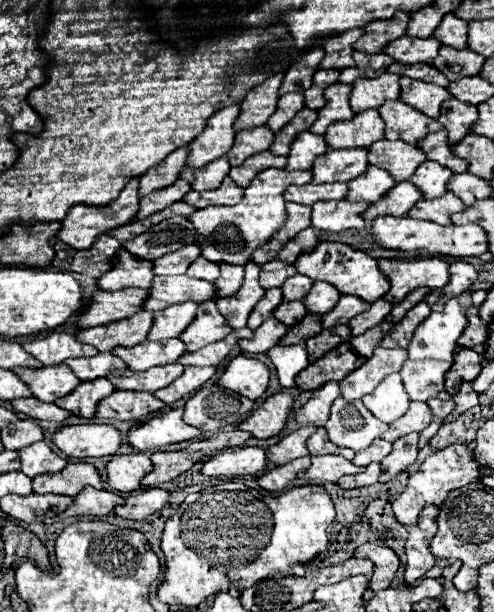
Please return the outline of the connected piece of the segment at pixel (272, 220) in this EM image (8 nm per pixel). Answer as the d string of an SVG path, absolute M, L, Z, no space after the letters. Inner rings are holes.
M267 168L251 180L251 184L245 188L243 198L235 206L207 206L201 210L195 210L191 216L191 224L197 230L197 244L201 246L201 256L221 264L247 264L249 256L255 248L265 244L273 232L285 222L285 200L283 192L291 184L307 184L311 182L311 172L291 172L291 170L279 170L279 168Z

